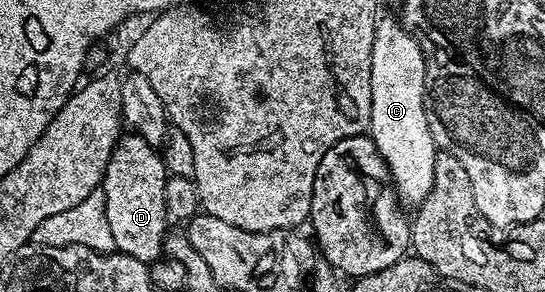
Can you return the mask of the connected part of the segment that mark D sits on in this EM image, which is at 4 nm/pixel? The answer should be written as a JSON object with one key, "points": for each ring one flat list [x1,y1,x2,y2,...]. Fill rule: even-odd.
{"points":[[127,132,111,152,101,191,115,250,145,263,164,257,163,240,169,233,165,184,169,173,164,156,136,132]]}

